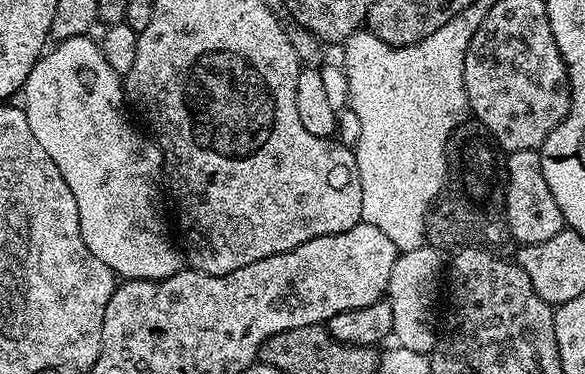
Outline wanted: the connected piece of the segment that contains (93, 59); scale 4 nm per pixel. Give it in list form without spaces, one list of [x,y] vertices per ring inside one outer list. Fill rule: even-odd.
[[[85,35],[56,41],[40,56],[24,84],[22,108],[30,123],[30,131],[34,131],[34,139],[38,139],[42,151],[54,159],[58,175],[66,179],[66,187],[70,187],[74,203],[78,203],[82,243],[90,247],[90,255],[94,255],[94,259],[102,259],[117,278],[161,281],[182,268],[181,250],[175,240],[172,242],[168,238],[168,225],[160,214],[160,185],[162,189],[166,177],[164,157],[155,140],[147,136],[144,138],[132,126],[121,74],[110,67],[99,44],[92,39]]]

